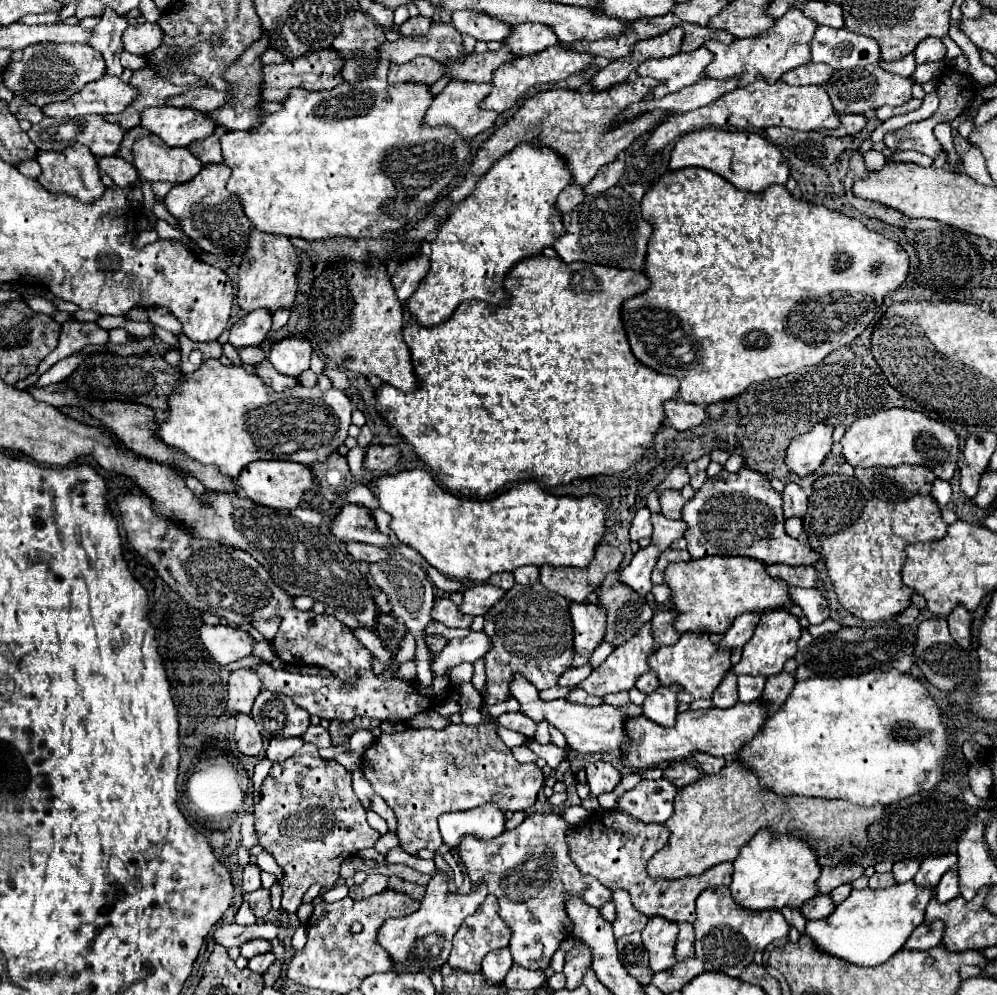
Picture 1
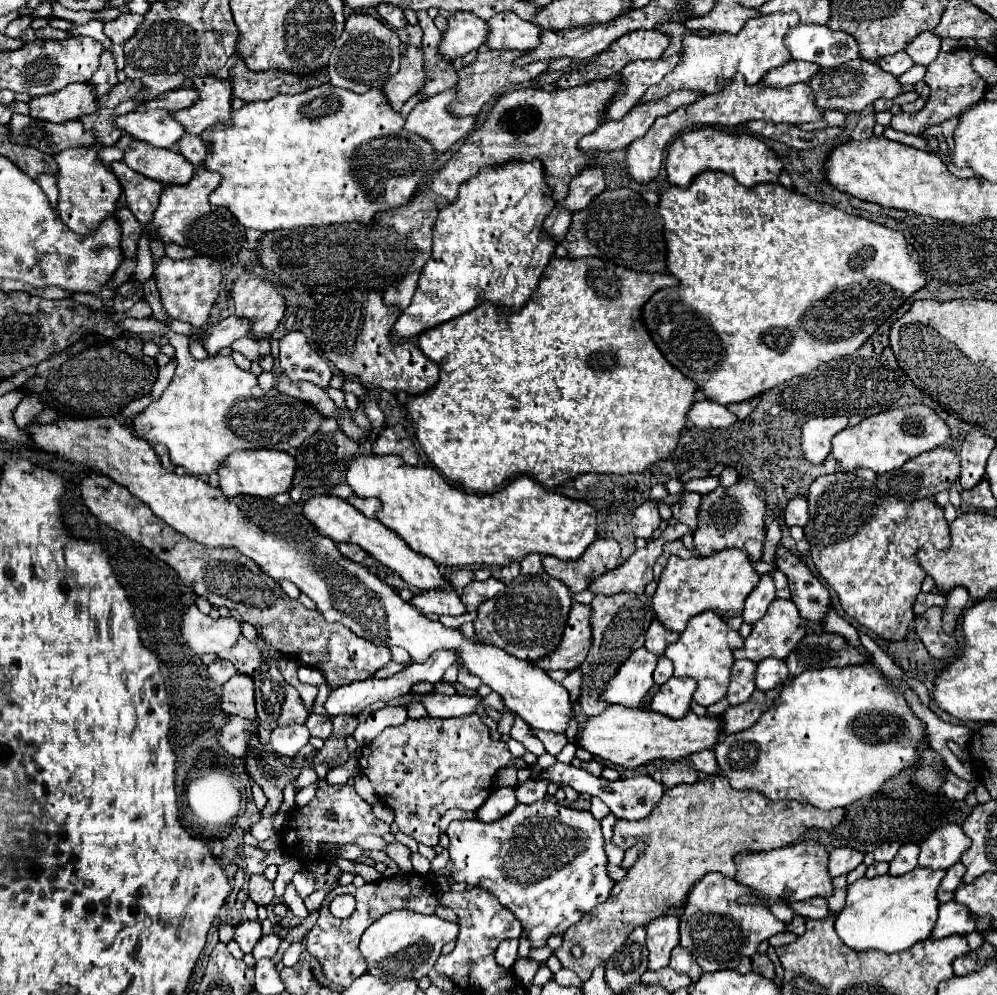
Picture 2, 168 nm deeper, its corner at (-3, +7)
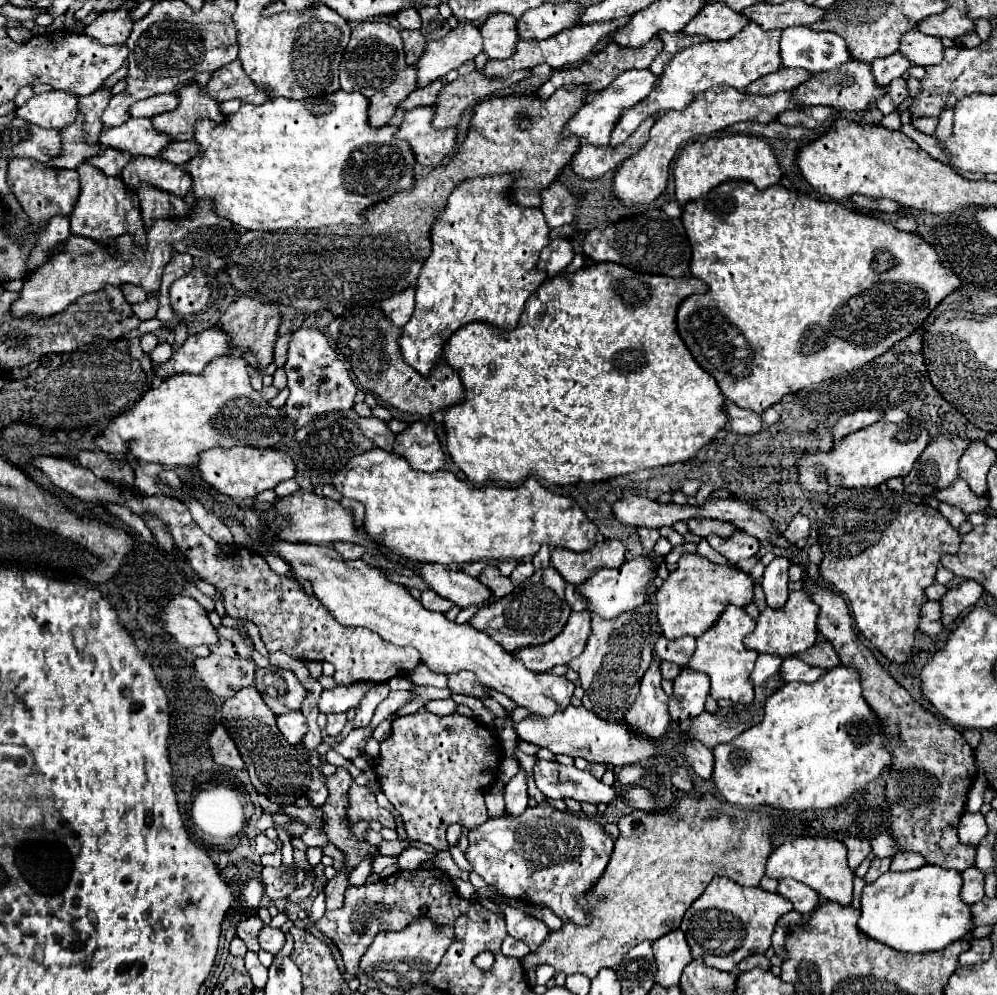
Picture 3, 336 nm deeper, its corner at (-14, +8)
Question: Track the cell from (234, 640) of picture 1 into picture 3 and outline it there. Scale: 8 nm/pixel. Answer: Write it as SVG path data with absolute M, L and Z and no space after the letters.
M174 596L174 600L166 604L162 620L166 632L184 648L200 644L212 646L218 642L218 630L212 626L208 612L190 596Z

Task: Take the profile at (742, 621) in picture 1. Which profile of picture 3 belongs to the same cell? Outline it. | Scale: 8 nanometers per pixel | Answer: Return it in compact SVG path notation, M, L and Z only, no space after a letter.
M784 556L774 558L764 572L762 588L766 594L768 608L782 608L788 600L788 568L790 560Z

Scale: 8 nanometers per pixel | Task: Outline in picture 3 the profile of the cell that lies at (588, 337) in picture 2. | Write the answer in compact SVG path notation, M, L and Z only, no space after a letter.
M600 262L594 266L580 268L576 272L562 272L562 276L548 278L540 292L536 292L536 298L550 296L550 306L554 308L554 318L542 324L542 320L534 320L534 324L528 322L526 312L520 320L520 324L514 330L502 330L488 322L470 322L462 328L458 328L450 340L444 344L444 360L456 368L460 374L462 386L464 386L464 400L444 408L444 430L446 430L446 450L454 464L466 474L466 478L474 486L486 486L488 484L518 484L530 476L538 476L548 480L550 484L578 484L578 482L596 482L596 480L608 480L614 476L630 474L636 470L646 468L658 468L668 466L676 462L690 460L704 444L714 440L714 434L722 430L728 422L726 414L722 412L724 396L716 384L716 380L704 372L690 356L688 348L684 346L682 338L676 330L676 308L680 300L684 300L690 294L704 294L708 286L698 278L670 278L670 276L652 276L652 274L638 274L632 272L626 266L614 264L614 262Z

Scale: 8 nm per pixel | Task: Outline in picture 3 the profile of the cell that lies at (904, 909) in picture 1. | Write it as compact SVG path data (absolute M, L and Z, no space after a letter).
M926 864L918 870L908 870L908 872L886 872L882 874L876 882L870 882L864 886L862 892L862 916L858 920L858 928L864 936L882 942L898 952L934 952L934 950L944 950L950 942L964 938L968 932L972 932L970 924L970 908L960 900L960 888L962 888L962 878L960 872L940 868Z

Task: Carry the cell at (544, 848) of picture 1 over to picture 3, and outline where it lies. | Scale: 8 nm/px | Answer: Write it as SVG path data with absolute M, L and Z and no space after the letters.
M542 802L526 808L522 816L502 816L472 828L468 832L466 860L502 896L528 900L530 904L550 908L562 920L586 926L590 924L590 908L578 900L588 896L600 880L610 862L612 848L614 840L596 818L576 816L568 810L562 812Z

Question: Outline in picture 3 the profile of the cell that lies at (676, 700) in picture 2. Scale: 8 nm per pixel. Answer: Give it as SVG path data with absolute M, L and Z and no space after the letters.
M684 668L674 680L674 694L670 696L668 712L674 722L686 722L696 718L704 710L704 702L710 690L710 678L702 672Z

